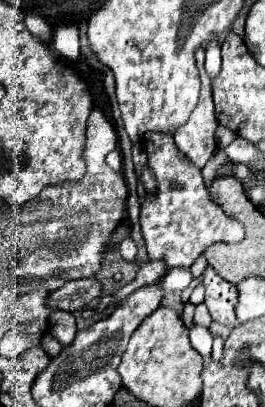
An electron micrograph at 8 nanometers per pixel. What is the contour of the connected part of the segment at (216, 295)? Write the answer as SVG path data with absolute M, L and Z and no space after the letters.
M211 266L203 272L203 286L207 290L205 304L215 322L235 326L235 302L237 302L237 288L235 284L223 280Z

